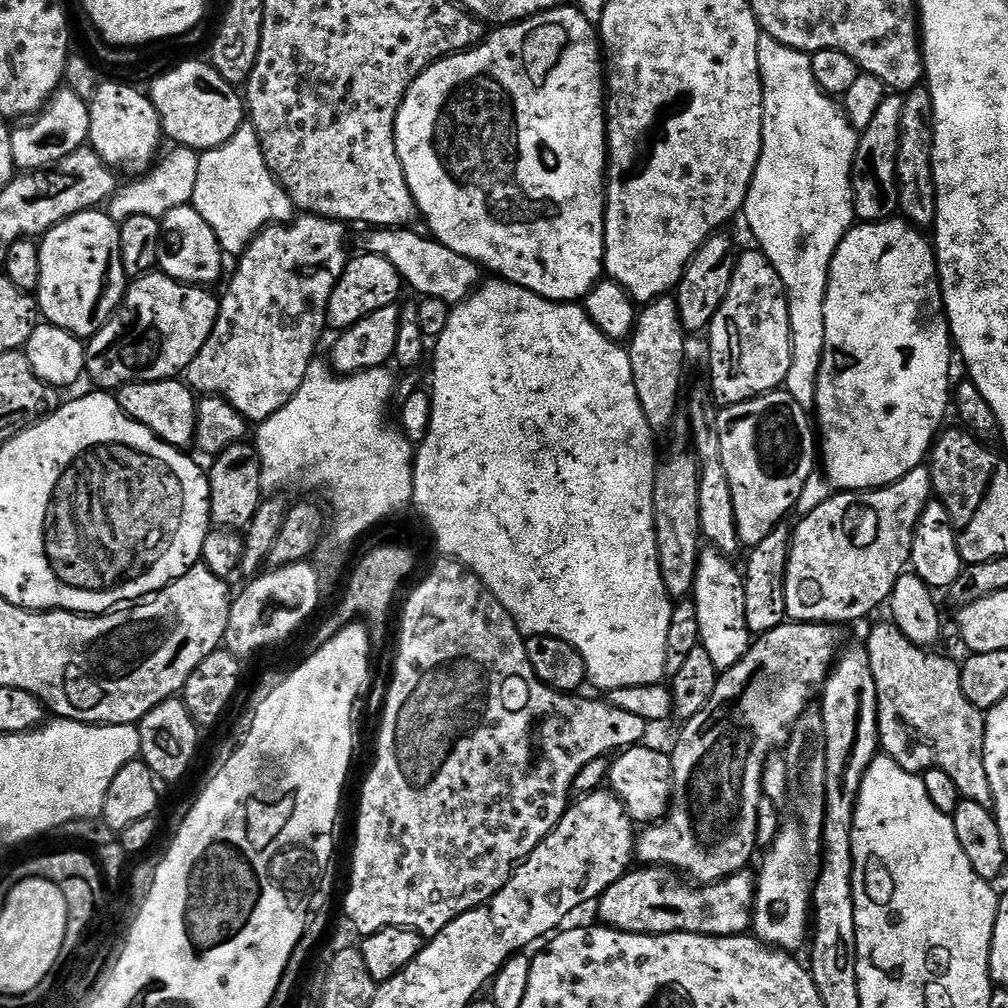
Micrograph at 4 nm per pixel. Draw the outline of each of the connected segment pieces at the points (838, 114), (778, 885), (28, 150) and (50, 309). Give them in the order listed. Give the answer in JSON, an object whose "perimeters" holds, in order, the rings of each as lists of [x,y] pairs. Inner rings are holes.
{"perimeters":[[[[761,35],[758,42],[758,66],[762,78],[762,90],[764,91],[764,117],[762,118],[762,150],[758,158],[758,166],[754,170],[754,178],[750,190],[746,194],[746,202],[742,209],[742,220],[748,223],[752,236],[756,239],[755,247],[770,258],[770,266],[778,270],[778,278],[782,278],[782,286],[786,290],[786,298],[790,306],[790,338],[792,339],[792,357],[790,358],[790,374],[786,374],[783,387],[806,410],[815,409],[816,395],[818,394],[818,374],[824,357],[826,346],[826,290],[828,289],[828,275],[834,254],[842,242],[842,238],[857,223],[856,203],[852,201],[852,163],[856,157],[856,141],[858,129],[848,121],[848,115],[843,107],[833,97],[821,92],[818,82],[814,82],[814,70],[812,69],[812,57],[807,52],[799,52],[793,48],[782,46],[774,38]]],[[[809,710],[801,714],[794,722],[792,733],[782,749],[782,755],[788,767],[790,786],[788,798],[792,813],[780,821],[780,829],[772,845],[763,853],[764,861],[756,877],[756,901],[752,907],[751,931],[757,940],[770,948],[778,948],[793,954],[805,947],[810,936],[810,917],[812,916],[812,891],[818,882],[820,867],[824,861],[824,823],[826,822],[826,726],[819,711]]],[[[67,86],[55,92],[52,99],[45,104],[39,114],[27,122],[12,128],[10,138],[10,154],[14,154],[17,169],[33,172],[36,168],[45,168],[66,154],[74,154],[74,150],[88,144],[90,134],[89,101],[78,98]],[[21,127],[21,128],[20,128]]],[[[104,210],[79,212],[44,233],[39,245],[42,262],[42,278],[38,289],[39,315],[47,323],[81,338],[98,334],[98,330],[106,326],[108,319],[119,308],[126,291],[126,277],[120,257],[120,224],[112,221]]]]}

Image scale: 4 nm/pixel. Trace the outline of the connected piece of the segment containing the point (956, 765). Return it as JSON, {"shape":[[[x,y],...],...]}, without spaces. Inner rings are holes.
{"shape":[[[880,624],[868,636],[868,665],[874,674],[874,682],[880,699],[878,722],[880,723],[880,747],[883,755],[888,756],[902,770],[923,774],[931,768],[946,770],[954,778],[961,797],[978,802],[978,806],[992,807],[990,778],[986,778],[984,761],[984,718],[985,713],[973,706],[962,694],[960,664],[947,660],[944,656],[935,656],[932,650],[910,642],[908,635],[895,624]]]}

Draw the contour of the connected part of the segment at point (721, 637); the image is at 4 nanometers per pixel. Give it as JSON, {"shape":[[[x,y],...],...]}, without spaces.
{"shape":[[[708,546],[701,551],[700,561],[696,567],[696,581],[692,587],[691,599],[698,610],[698,630],[700,631],[700,647],[710,654],[710,659],[714,661],[714,666],[718,670],[723,670],[734,666],[752,645],[753,637],[748,630],[746,622],[746,590],[744,589],[744,578],[739,567],[732,565],[733,561],[717,552],[715,548]]]}

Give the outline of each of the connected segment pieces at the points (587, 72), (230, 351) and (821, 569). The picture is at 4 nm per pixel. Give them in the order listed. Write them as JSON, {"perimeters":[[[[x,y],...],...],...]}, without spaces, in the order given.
{"perimeters":[[[[565,6],[563,8],[551,8],[548,12],[538,12],[529,20],[520,20],[516,24],[505,24],[489,31],[479,44],[451,56],[445,56],[437,60],[427,68],[413,84],[408,87],[408,93],[404,95],[402,106],[398,110],[396,119],[396,153],[400,159],[400,165],[404,171],[406,182],[410,186],[410,194],[414,194],[417,213],[428,223],[427,231],[431,233],[440,243],[445,244],[454,254],[462,254],[470,258],[475,264],[488,268],[499,279],[516,284],[520,288],[530,290],[547,300],[558,300],[561,302],[580,302],[591,292],[595,284],[599,284],[604,271],[604,210],[606,207],[606,173],[608,170],[608,125],[606,123],[606,69],[602,63],[602,45],[598,35],[597,25],[591,24],[580,12],[579,7]]],[[[300,214],[289,223],[265,228],[252,239],[252,245],[239,257],[240,265],[228,289],[219,297],[220,313],[206,346],[194,354],[194,362],[186,369],[186,383],[193,392],[221,396],[249,422],[268,420],[298,394],[306,370],[317,359],[320,335],[328,328],[330,294],[334,294],[334,286],[350,259],[350,252],[344,249],[344,228],[338,220]]],[[[927,465],[915,467],[910,474],[899,479],[898,482],[888,484],[885,487],[877,489],[868,489],[860,492],[846,492],[843,490],[833,493],[826,502],[812,510],[810,514],[799,519],[800,524],[793,529],[790,558],[787,560],[787,578],[784,583],[786,590],[786,618],[793,623],[831,623],[843,624],[842,622],[854,622],[870,615],[891,599],[892,592],[896,588],[897,580],[905,573],[905,570],[911,563],[913,550],[913,536],[916,533],[917,523],[921,514],[933,499],[933,478],[932,471]]]]}

